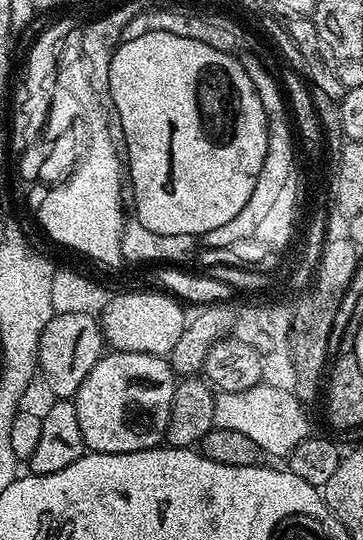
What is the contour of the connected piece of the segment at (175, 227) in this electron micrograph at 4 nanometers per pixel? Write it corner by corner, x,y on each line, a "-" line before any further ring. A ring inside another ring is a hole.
154,32
143,34
142,37
135,38
133,41
123,41
112,53
112,64
109,68
109,86
112,91
113,106
122,122
126,146
129,148
126,172
127,175
128,172
132,175
132,192
136,195
134,215
139,218
140,224
146,226
146,230
154,230
158,234
188,234
200,238
205,232
230,222
250,198
267,150
268,120
263,112
262,102
259,101
254,84
247,76
241,61
231,52
216,50
213,46
195,41
194,38

